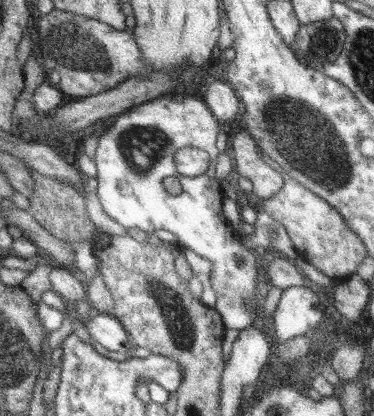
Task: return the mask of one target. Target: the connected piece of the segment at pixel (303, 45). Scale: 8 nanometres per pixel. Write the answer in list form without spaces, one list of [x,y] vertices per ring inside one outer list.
[[[335,16],[316,20],[316,24],[301,24],[299,30],[291,47],[310,68],[321,71],[324,63],[336,60],[343,51],[346,31]]]

